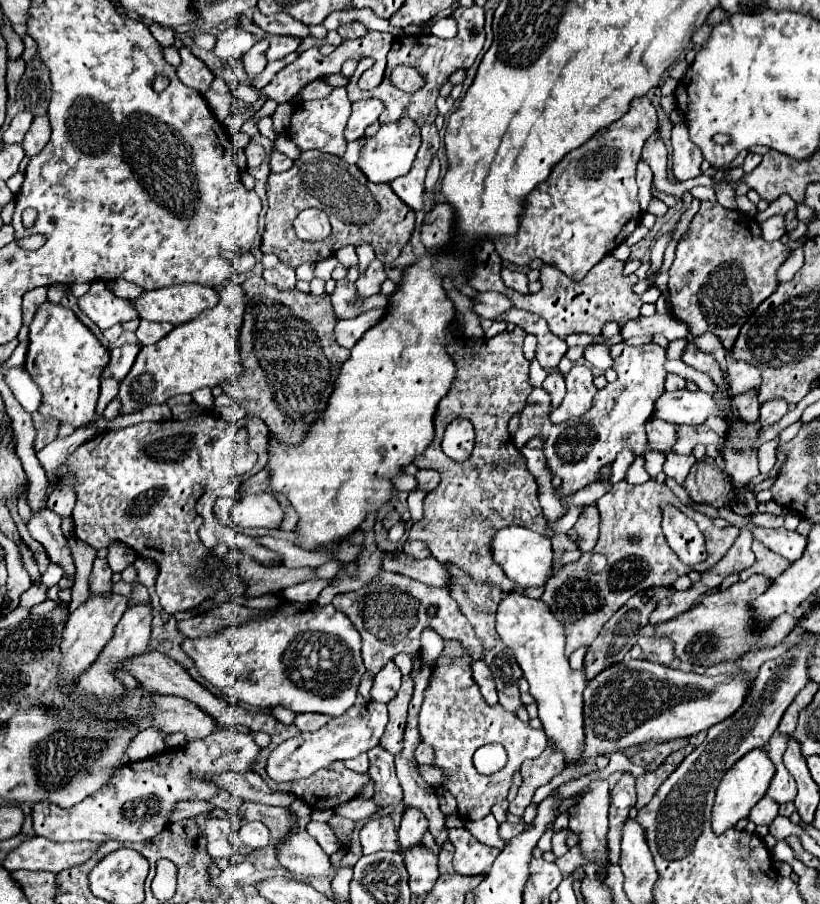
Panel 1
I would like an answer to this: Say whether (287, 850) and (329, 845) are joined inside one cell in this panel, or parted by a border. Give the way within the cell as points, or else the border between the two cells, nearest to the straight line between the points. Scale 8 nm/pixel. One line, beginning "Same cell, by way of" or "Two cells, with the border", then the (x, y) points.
Two cells, with the border (311, 821), (308, 823), (307, 826), (307, 832), (309, 833), (309, 836), (312, 836), (320, 844), (320, 847), (328, 855), (331, 856)

